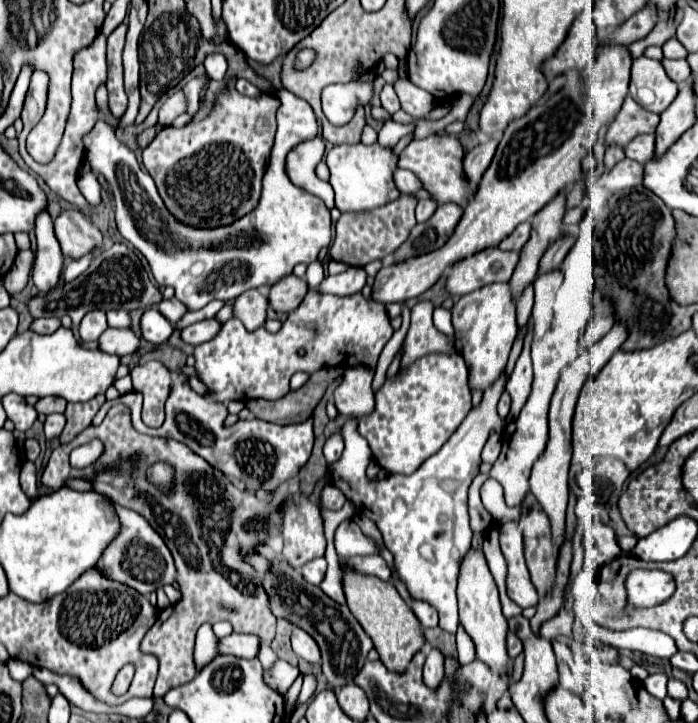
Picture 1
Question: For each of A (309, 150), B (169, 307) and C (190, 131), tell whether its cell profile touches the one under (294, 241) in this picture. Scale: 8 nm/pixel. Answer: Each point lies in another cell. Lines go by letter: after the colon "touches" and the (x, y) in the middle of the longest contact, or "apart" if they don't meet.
A: touches (300, 185)
B: touches (181, 303)
C: touches (241, 216)

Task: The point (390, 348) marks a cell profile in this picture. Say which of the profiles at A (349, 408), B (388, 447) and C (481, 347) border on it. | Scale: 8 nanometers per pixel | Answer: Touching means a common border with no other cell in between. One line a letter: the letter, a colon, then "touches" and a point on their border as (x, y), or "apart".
A: touches (372, 381)
B: touches (381, 385)
C: apart

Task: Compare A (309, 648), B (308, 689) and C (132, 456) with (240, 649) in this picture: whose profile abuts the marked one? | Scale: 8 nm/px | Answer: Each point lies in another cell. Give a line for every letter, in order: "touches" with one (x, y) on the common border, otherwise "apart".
A: apart
B: apart
C: touches (249, 633)

